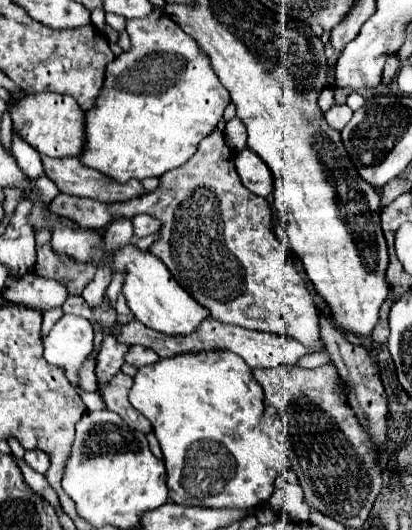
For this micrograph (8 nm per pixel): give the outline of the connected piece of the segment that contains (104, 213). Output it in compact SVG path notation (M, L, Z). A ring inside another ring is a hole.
M214 130L214 134L206 136L206 138L200 142L196 154L194 154L186 164L178 166L178 170L166 172L166 174L160 178L160 186L158 186L154 192L150 192L150 194L144 194L142 198L134 198L134 200L130 200L130 202L120 202L120 204L102 204L102 202L88 200L88 198L58 194L58 196L54 198L54 202L52 202L54 206L50 206L50 208L52 208L54 214L58 214L58 216L62 216L62 218L70 218L70 220L74 220L76 224L80 224L82 228L102 228L102 226L106 226L108 220L114 218L114 216L128 216L128 218L130 218L130 216L136 216L136 214L150 214L150 216L156 216L158 220L162 220L162 232L160 232L160 240L150 248L150 252L152 252L156 258L160 258L160 260L164 262L164 266L170 270L170 274L174 276L174 280L176 280L196 302L200 302L204 308L208 308L210 314L212 314L214 318L218 318L218 320L222 320L222 322L226 322L226 324L238 324L238 326L248 328L248 330L290 334L290 336L298 338L300 342L318 342L318 344L322 344L322 342L320 342L320 328L318 328L318 310L316 310L316 306L314 306L314 302L312 302L312 296L310 296L310 292L308 292L308 288L306 288L304 274L302 274L300 266L298 266L300 262L298 262L298 258L296 258L294 254L284 254L283 249L280 249L282 248L282 244L278 242L278 238L276 238L276 234L274 234L274 228L272 228L272 210L270 210L270 206L268 206L268 202L266 202L264 198L260 198L260 196L256 196L256 194L250 194L250 192L242 186L242 182L240 182L240 178L238 178L238 174L236 174L236 168L234 168L234 156L236 156L236 154L230 152L230 148L228 148L226 142L224 142L224 134L218 132L218 130Z

